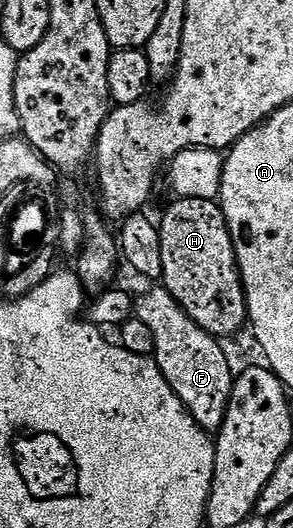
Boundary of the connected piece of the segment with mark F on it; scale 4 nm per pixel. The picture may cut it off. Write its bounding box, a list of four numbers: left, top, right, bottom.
[134,284,234,432]

